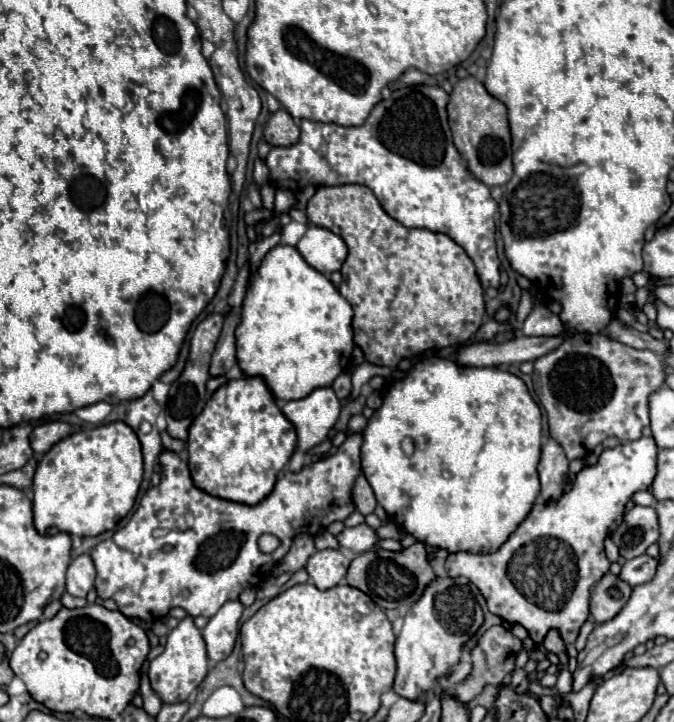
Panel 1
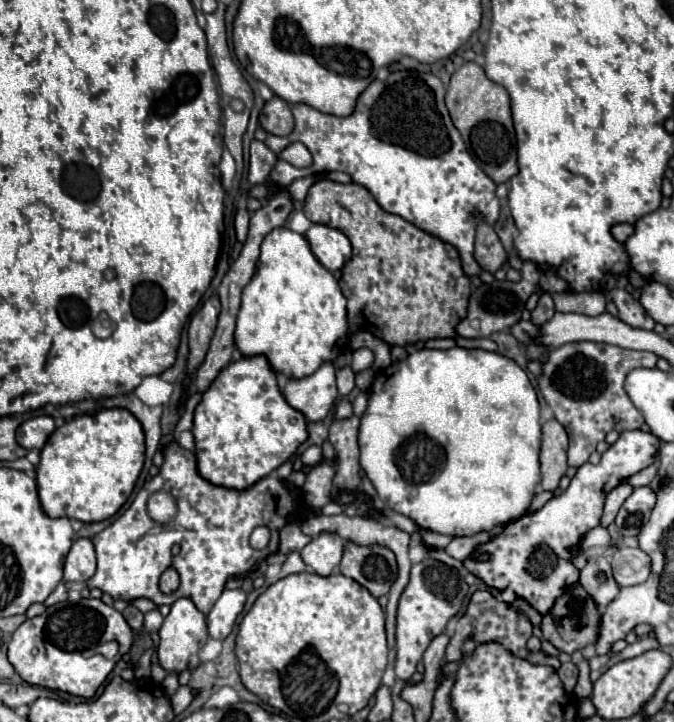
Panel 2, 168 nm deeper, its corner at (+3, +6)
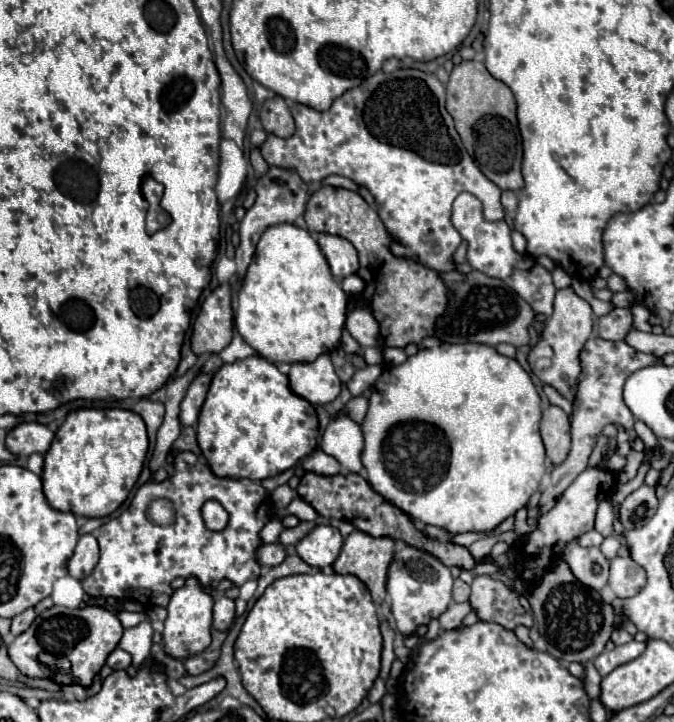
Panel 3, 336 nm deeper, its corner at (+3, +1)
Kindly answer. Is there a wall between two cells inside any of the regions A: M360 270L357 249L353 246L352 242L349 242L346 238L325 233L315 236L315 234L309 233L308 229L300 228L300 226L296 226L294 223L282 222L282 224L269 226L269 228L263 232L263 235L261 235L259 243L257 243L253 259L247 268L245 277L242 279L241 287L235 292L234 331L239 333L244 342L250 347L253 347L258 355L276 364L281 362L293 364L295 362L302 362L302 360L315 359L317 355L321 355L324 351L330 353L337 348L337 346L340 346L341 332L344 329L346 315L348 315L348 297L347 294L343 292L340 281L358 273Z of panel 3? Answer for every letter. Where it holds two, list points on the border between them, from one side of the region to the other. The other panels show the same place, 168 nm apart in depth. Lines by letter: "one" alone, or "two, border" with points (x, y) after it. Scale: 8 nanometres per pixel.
A: two, border (316, 236), (316, 241), (330, 267), (330, 272), (339, 281)

